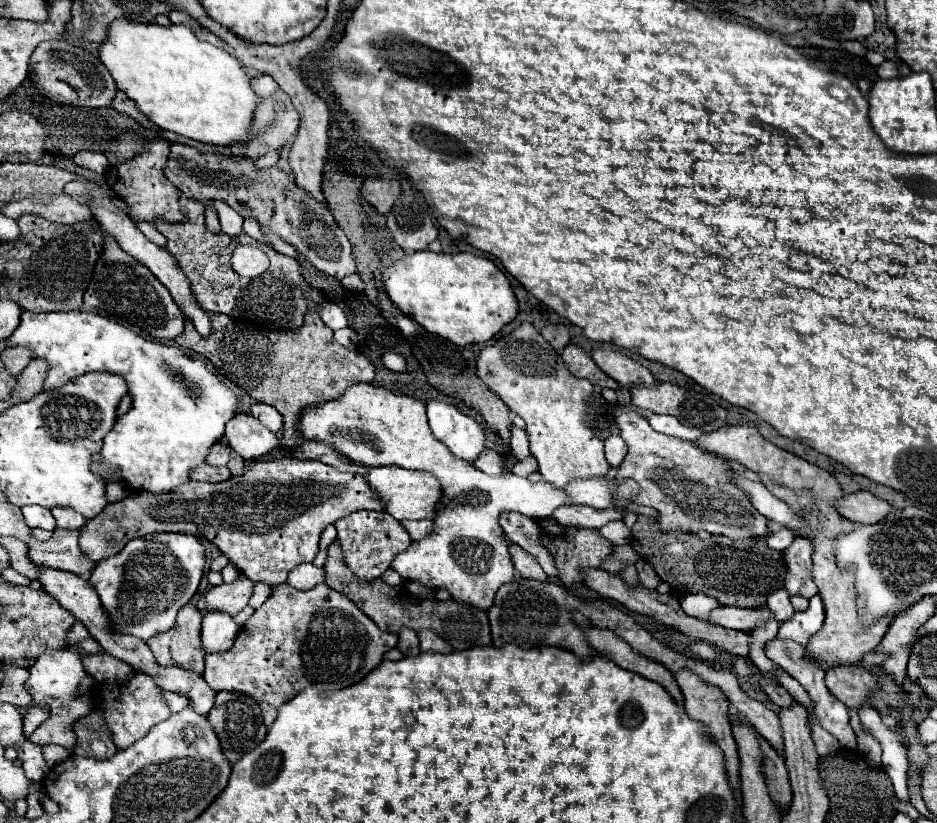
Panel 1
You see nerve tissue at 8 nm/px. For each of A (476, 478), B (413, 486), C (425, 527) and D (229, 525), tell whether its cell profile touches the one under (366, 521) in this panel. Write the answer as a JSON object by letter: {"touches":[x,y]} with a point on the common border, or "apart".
{"A":{"touches":[400,553]},"B":{"touches":[391,515]},"C":{"touches":[406,530]},"D":{"touches":[357,511]}}

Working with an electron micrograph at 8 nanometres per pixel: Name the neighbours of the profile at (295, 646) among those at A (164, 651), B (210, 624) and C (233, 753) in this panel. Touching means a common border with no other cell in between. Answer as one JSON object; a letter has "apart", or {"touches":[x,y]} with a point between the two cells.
{"A":{"touches":[204,663]},"B":{"touches":[229,647]},"C":{"touches":[252,699]}}

